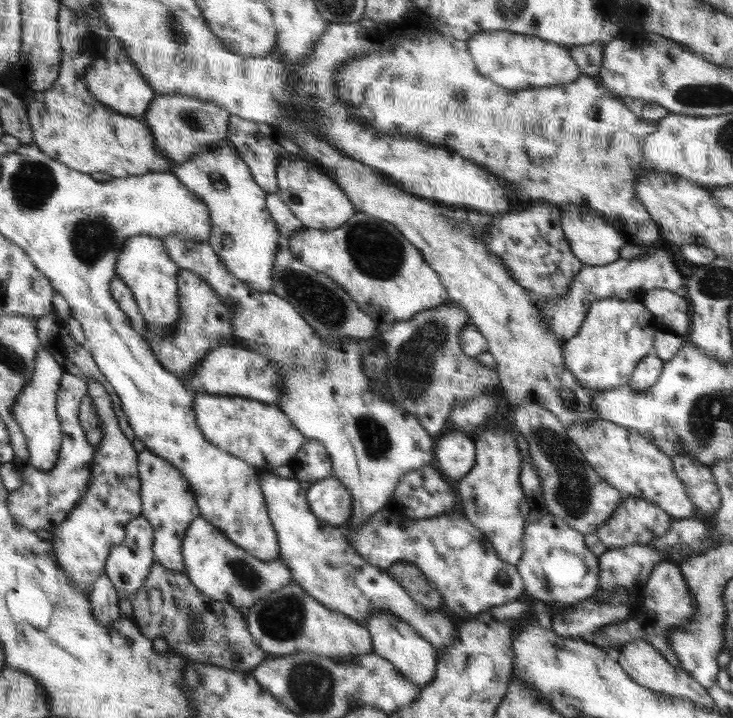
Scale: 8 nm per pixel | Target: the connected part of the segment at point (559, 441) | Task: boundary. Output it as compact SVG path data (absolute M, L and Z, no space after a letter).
M537 403L518 405L512 412L512 424L525 437L530 452L530 464L540 476L543 493L543 509L565 520L568 526L582 534L594 534L596 529L614 513L620 501L620 491L606 482L587 463L580 449L567 436L564 429L550 410Z

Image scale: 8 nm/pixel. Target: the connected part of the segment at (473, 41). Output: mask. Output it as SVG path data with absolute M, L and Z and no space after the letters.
M487 31L472 36L468 41L468 54L476 64L476 69L488 75L492 81L509 89L533 89L570 84L582 76L580 67L570 57L569 47L528 35L518 35L507 31Z

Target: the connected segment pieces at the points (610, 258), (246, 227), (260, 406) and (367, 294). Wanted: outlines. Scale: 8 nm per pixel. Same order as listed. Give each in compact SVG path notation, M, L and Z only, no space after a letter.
M570 202L562 203L559 206L560 215L562 215L562 229L564 236L576 258L581 260L584 265L602 266L618 260L620 258L620 248L626 241L623 236L610 224L606 222L604 217L598 212L592 212L588 208L570 204Z
M223 138L209 150L175 166L172 173L206 204L212 222L208 241L222 264L252 289L272 291L272 265L278 251L280 232L276 221L266 210L267 192L256 184L250 168L238 155L234 143Z
M195 394L194 412L197 426L206 440L262 470L270 471L288 464L306 442L302 432L292 425L290 417L276 404L237 395Z
M356 212L340 228L332 230L302 228L292 238L288 238L286 244L296 259L315 271L330 276L337 286L344 288L348 296L356 302L356 306L380 326L391 326L398 320L408 321L422 310L432 310L449 302L446 287L442 284L438 273L426 264L422 253L410 244L393 224L366 212Z

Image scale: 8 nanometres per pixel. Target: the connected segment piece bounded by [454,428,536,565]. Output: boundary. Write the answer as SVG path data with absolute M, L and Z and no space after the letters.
M507 428L480 431L475 434L476 462L466 476L455 482L455 490L462 500L460 513L482 531L490 540L498 558L511 565L518 565L524 552L522 538L524 526L536 512L527 502L520 486L522 453L518 449L515 434Z

